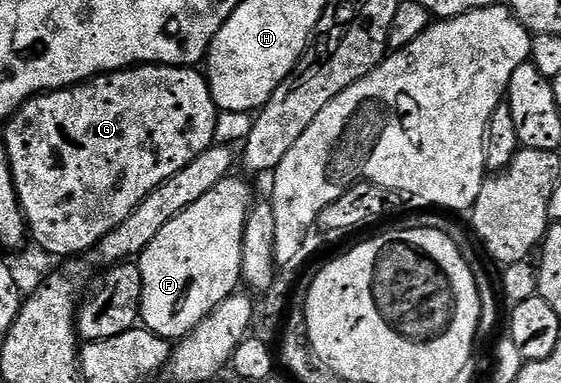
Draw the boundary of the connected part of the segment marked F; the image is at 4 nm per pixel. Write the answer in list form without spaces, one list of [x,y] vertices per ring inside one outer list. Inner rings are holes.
[[[237,176],[226,178],[212,192],[200,196],[192,208],[184,208],[176,220],[164,224],[156,240],[144,248],[137,259],[142,277],[142,313],[140,322],[145,329],[167,340],[181,340],[191,334],[221,302],[239,289],[242,282],[242,241],[244,224],[250,215],[250,186]]]

